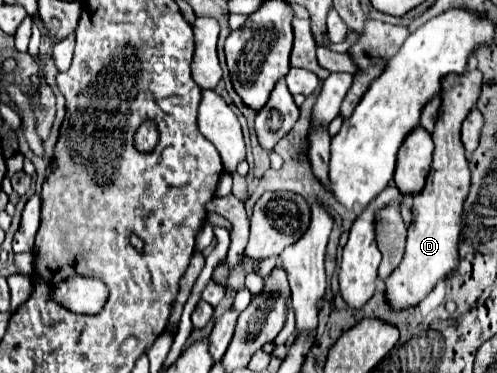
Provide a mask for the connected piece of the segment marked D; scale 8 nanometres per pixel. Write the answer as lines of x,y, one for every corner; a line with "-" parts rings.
471,70
463,76
447,76
443,80
441,92
441,112
435,124
433,142
433,164
427,176
425,188
413,198
413,222
407,230
405,256
401,264
385,280
385,300
393,310
407,310
417,306
439,280
449,278
457,270
457,244
461,234
461,214
463,202
469,194
471,172
465,160
465,150
461,144
461,124
465,116
475,108
481,92
481,72

